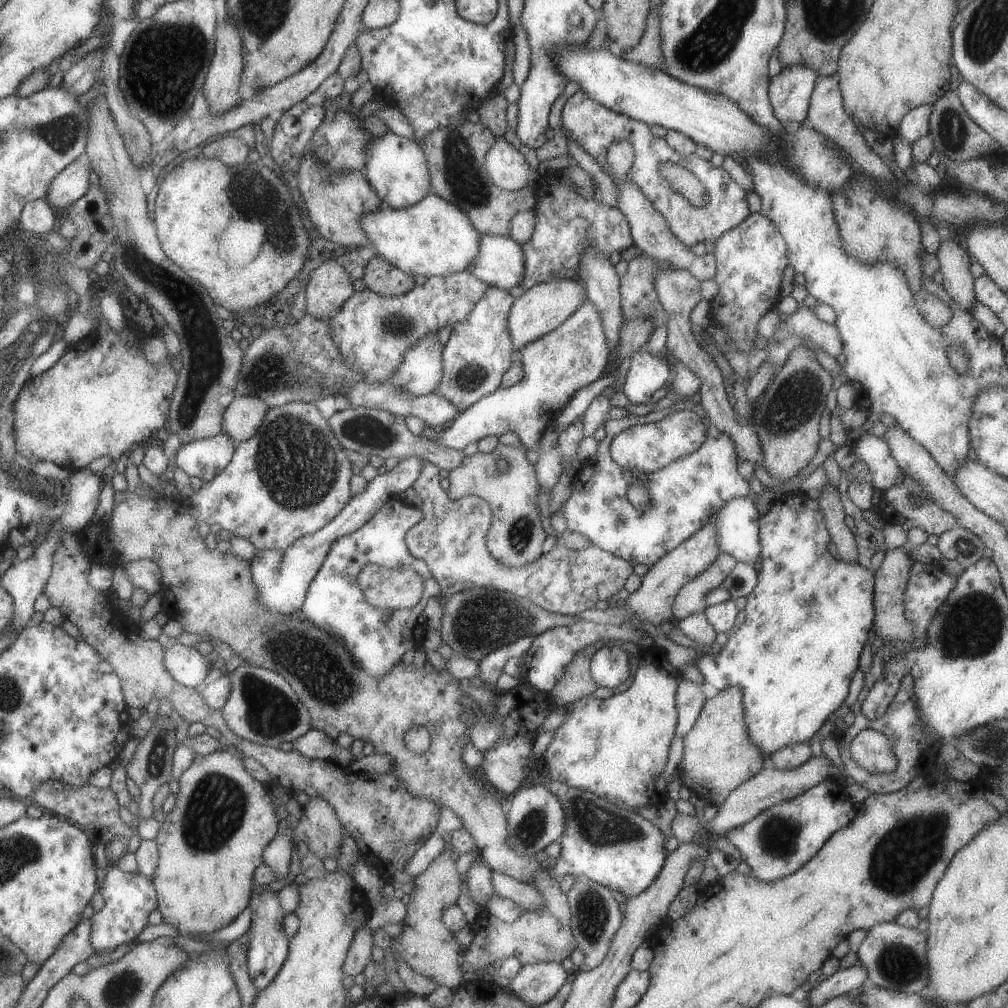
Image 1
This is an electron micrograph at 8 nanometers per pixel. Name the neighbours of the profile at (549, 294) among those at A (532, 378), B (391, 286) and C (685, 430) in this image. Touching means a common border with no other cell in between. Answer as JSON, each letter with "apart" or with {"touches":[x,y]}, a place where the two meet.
{"A":{"touches":[551,329]},"B":"apart","C":"apart"}

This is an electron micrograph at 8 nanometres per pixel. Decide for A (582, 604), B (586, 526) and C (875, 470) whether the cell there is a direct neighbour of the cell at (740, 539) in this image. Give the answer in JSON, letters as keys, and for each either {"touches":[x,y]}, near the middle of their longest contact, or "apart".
{"A":"apart","B":{"touches":[724,503]},"C":"apart"}

